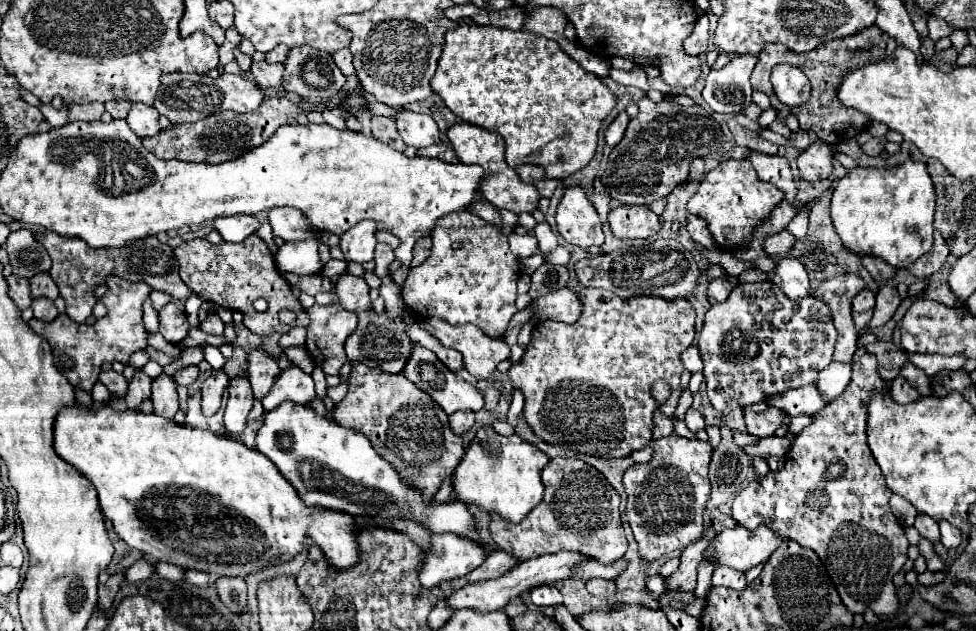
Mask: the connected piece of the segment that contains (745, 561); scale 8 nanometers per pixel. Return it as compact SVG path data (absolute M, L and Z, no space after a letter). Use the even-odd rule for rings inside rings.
M745 528L723 530L715 536L705 550L707 560L715 560L717 566L729 566L737 572L747 572L757 564L765 564L771 552L785 540L777 540L769 528L757 528L757 532L745 532Z

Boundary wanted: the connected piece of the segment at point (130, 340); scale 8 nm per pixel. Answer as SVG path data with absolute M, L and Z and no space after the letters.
M109 276L107 280L109 292L101 298L107 306L107 316L99 318L95 324L77 324L69 320L65 314L57 316L49 324L41 324L41 320L29 320L29 326L35 334L43 336L53 352L53 364L57 370L75 386L85 392L91 392L97 376L107 362L129 362L129 356L137 350L147 348L147 330L143 326L143 310L141 304L149 296L151 288L145 282L129 282L117 276Z

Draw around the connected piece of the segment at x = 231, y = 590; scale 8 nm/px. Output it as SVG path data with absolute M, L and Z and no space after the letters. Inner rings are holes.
M217 578L215 588L221 602L233 614L241 614L247 610L247 584L243 578Z

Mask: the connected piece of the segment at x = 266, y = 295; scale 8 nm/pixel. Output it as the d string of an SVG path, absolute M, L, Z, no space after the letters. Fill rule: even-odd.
M251 234L247 236L243 242L239 244L231 244L231 242L221 242L221 244L211 244L207 240L189 240L183 242L181 246L175 248L175 256L179 260L179 274L181 280L203 300L207 302L215 302L221 308L229 308L229 310L239 310L243 312L243 324L259 336L269 336L269 334L283 334L287 332L287 326L279 322L277 314L281 308L289 308L297 314L297 320L289 326L309 326L309 316L305 312L305 308L301 306L301 302L293 296L289 282L279 274L273 254L269 250L269 246L257 236ZM257 298L263 298L267 302L267 310L265 312L257 312L253 308L253 302Z

